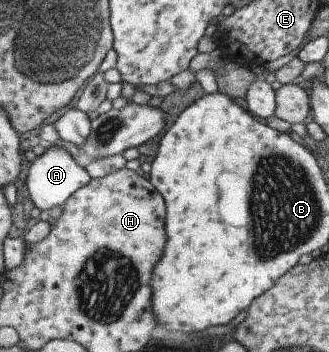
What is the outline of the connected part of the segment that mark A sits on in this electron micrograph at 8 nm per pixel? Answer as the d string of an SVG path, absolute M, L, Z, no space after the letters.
M45 145L40 155L36 155L28 165L25 185L28 198L38 210L47 210L60 206L73 192L82 188L89 180L89 174L85 168L80 167L63 147L58 145Z

